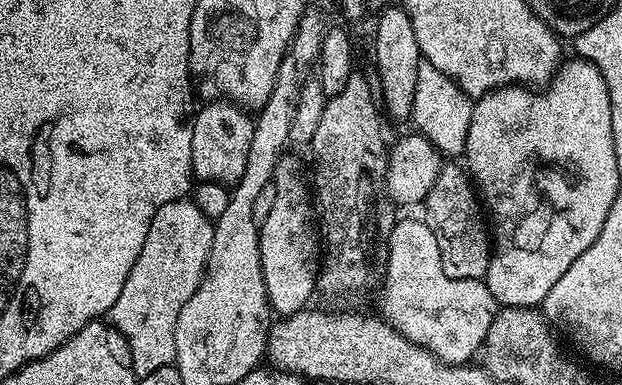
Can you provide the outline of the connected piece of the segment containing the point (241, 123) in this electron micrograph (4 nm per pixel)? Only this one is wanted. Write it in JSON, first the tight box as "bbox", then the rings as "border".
{"bbox":[191,98,254,186],"border":[[[219,98],[207,102],[191,121],[193,130],[193,154],[191,166],[196,177],[212,180],[215,184],[234,186],[245,174],[245,162],[249,162],[249,146],[253,142],[254,119],[238,104]]]}

